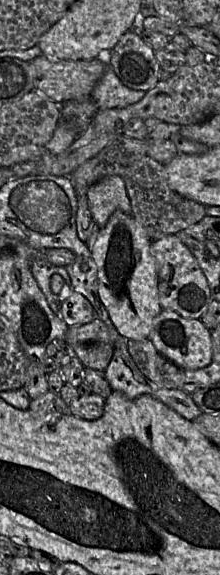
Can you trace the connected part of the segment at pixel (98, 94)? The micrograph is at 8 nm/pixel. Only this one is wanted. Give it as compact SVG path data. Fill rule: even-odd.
M106 65L103 76L95 85L91 99L98 111L120 109L141 101L146 92L126 87L116 76L110 65Z

